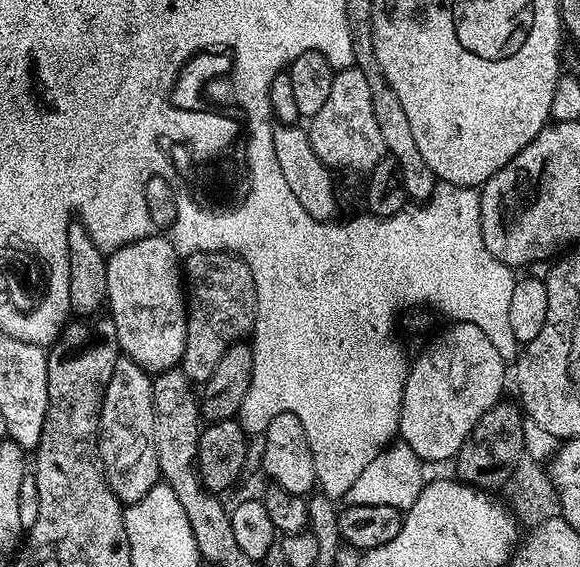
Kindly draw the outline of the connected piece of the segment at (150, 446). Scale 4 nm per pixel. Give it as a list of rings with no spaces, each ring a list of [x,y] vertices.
[[[121,356],[115,363],[100,408],[98,434],[104,478],[121,503],[131,503],[151,493],[161,480],[158,455],[154,451],[154,403],[152,377],[138,363]]]

